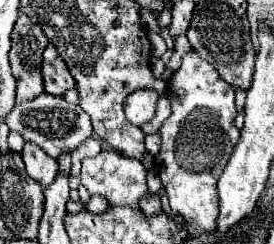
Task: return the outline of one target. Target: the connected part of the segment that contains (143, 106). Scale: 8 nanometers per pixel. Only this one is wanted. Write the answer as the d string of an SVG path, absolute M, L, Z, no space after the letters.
M135 90L125 98L125 116L131 124L141 126L155 116L155 104L159 94L153 90Z

